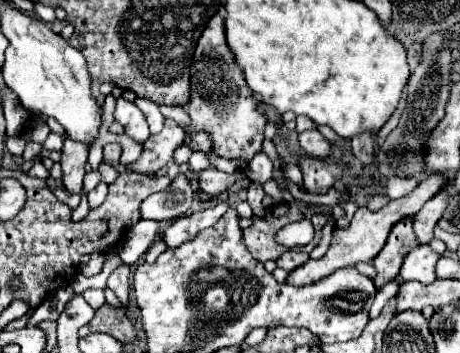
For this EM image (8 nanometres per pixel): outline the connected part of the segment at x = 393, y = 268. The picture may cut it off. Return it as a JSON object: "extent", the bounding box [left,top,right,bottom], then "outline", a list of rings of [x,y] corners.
{"extent":[374,217,418,289],"outline":[[[412,217],[400,219],[392,227],[386,245],[382,247],[382,251],[374,259],[374,267],[378,271],[378,277],[374,277],[374,285],[378,289],[386,281],[390,281],[390,279],[394,279],[398,275],[400,265],[402,265],[402,259],[416,245],[418,245],[418,241],[416,241],[416,235],[414,235],[414,219]]]}

